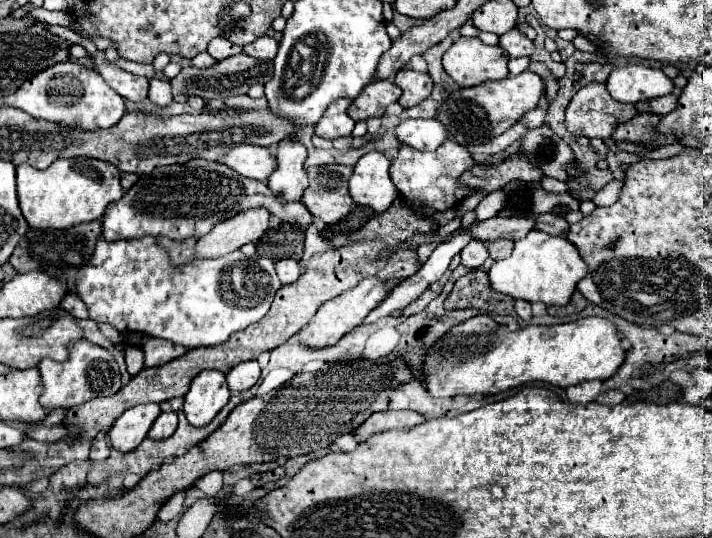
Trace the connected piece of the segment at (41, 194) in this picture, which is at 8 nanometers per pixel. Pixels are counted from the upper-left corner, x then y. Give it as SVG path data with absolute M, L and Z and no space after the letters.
M58 159L48 169L38 171L28 163L16 167L18 201L22 215L34 229L68 229L76 223L102 219L108 203L118 201L124 191L120 171L96 159Z

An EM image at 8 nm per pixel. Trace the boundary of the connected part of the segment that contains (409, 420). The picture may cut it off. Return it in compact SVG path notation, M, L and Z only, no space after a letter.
M382 411L372 413L360 427L356 427L354 437L358 443L364 443L372 433L386 429L410 429L424 423L424 417L416 411Z

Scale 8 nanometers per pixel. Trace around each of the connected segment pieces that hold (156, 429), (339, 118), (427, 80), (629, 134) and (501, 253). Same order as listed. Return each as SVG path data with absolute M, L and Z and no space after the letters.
M174 411L162 413L162 415L154 421L152 429L148 431L148 437L152 437L152 439L170 437L170 435L176 431L176 425L178 425L178 415L176 415Z
M336 99L324 111L322 119L316 123L316 135L324 139L336 139L342 135L352 135L354 121L348 117L348 107L352 101Z
M414 69L398 71L394 83L402 89L402 97L398 99L398 103L402 107L418 105L420 101L424 101L432 93L432 87L434 87L432 77L428 73L418 73Z
M638 113L628 123L622 123L612 133L616 141L630 141L630 143L648 143L654 137L654 127L658 125L660 117L652 113Z
M496 239L496 241L482 241L484 247L488 249L490 257L492 259L504 259L512 253L514 249L514 241L508 241L508 239Z

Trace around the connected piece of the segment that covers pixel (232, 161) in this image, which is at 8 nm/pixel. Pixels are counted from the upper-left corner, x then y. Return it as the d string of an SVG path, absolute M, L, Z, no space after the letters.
M246 143L230 149L230 153L220 161L230 169L236 169L240 175L260 181L266 181L268 175L278 167L276 157L272 157L268 147L246 145Z

